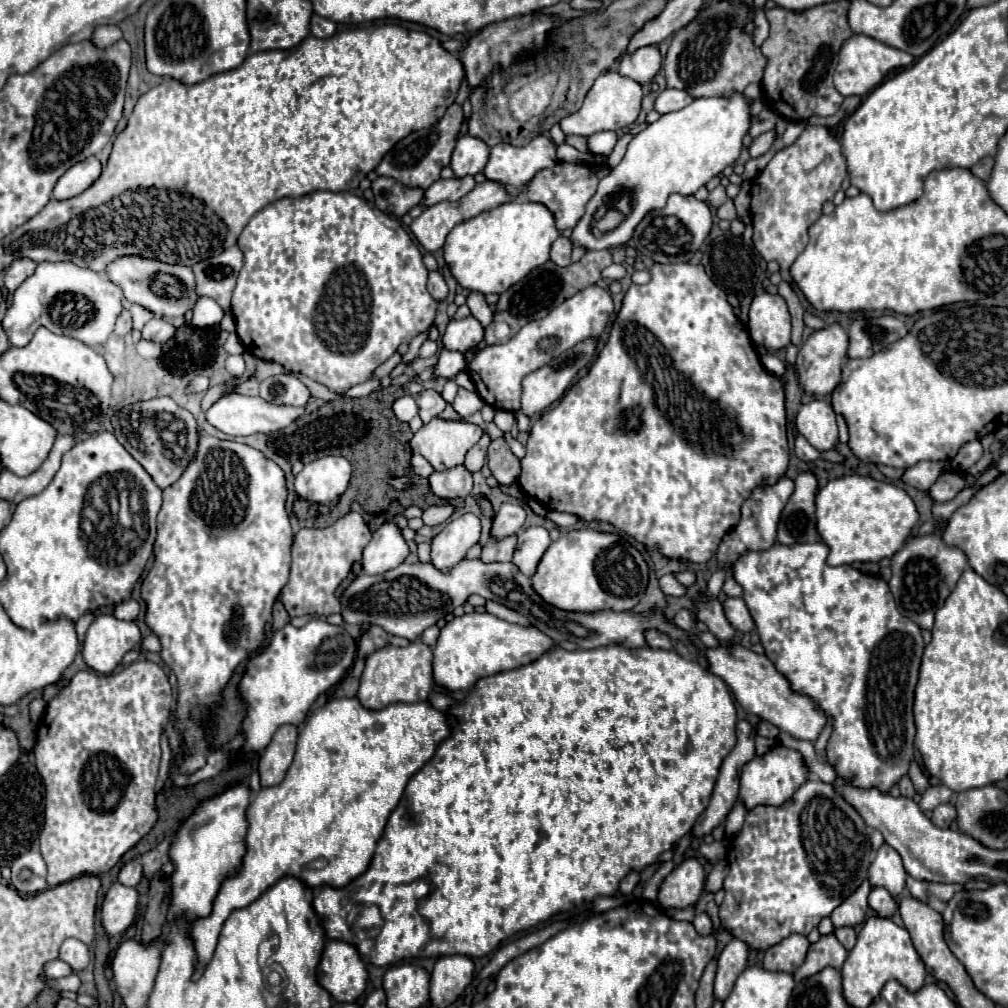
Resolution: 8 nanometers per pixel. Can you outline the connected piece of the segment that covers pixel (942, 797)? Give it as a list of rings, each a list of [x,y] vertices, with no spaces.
[[[943,784],[929,786],[923,792],[923,796],[919,800],[919,806],[921,806],[921,810],[933,810],[935,806],[939,806],[943,802],[949,802],[949,796],[951,796],[951,790],[947,786],[943,786]]]

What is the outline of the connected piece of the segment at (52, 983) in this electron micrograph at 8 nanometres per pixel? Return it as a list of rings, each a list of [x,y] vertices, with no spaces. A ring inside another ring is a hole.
[[[71,974],[67,977],[63,977],[62,979],[50,979],[45,978],[46,984],[48,987],[59,990],[59,991],[78,991],[81,980],[76,974]]]

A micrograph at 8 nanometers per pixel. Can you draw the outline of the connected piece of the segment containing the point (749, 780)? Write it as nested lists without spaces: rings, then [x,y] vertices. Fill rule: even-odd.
[[[775,746],[767,754],[755,756],[743,766],[743,772],[739,776],[739,798],[745,802],[747,808],[753,808],[757,804],[779,806],[793,796],[793,792],[807,780],[807,776],[809,776],[809,770],[803,764],[803,758],[797,750]]]

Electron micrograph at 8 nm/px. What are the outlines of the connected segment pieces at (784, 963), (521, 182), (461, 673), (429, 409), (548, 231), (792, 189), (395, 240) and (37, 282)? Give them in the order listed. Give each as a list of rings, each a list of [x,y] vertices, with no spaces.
[[[791,934],[783,938],[779,944],[765,950],[763,968],[773,972],[793,974],[795,968],[803,964],[807,950],[809,950],[809,940],[803,934]]]
[[[537,136],[527,146],[511,146],[507,142],[499,142],[497,146],[493,146],[491,154],[489,154],[489,162],[487,162],[483,174],[487,176],[487,180],[495,180],[495,182],[505,184],[511,194],[519,194],[519,192],[523,192],[527,182],[541,168],[551,168],[551,164],[557,164],[555,142],[551,138],[547,138],[547,136]]]
[[[487,612],[455,616],[441,628],[441,636],[433,648],[433,678],[435,684],[447,690],[467,690],[475,680],[529,664],[553,646],[555,642],[549,636],[543,636],[535,626],[511,624]]]
[[[423,390],[421,394],[415,396],[415,402],[417,402],[417,406],[419,406],[419,416],[421,416],[421,420],[423,420],[425,424],[427,424],[431,418],[439,416],[441,410],[445,408],[445,400],[443,400],[441,394],[435,392],[435,390]]]
[[[507,202],[491,212],[457,224],[449,232],[443,250],[451,274],[463,288],[483,294],[501,294],[523,280],[533,268],[545,264],[551,244],[557,238],[559,230],[547,206],[537,202]]]
[[[805,126],[795,144],[779,150],[771,162],[751,180],[753,246],[769,262],[777,260],[781,276],[789,280],[789,268],[807,244],[809,226],[823,214],[823,204],[831,202],[847,174],[839,142],[825,126]]]
[[[311,192],[301,198],[281,198],[277,202],[271,202],[267,208],[257,212],[245,230],[239,236],[239,248],[245,252],[243,268],[237,278],[237,286],[233,290],[231,310],[237,322],[237,336],[243,342],[245,350],[253,356],[269,362],[277,362],[285,366],[287,370],[301,372],[319,384],[327,386],[329,392],[345,394],[351,386],[369,382],[373,378],[373,372],[379,364],[383,364],[387,358],[391,358],[401,344],[409,344],[419,332],[427,330],[435,320],[437,302],[427,292],[427,268],[421,260],[421,250],[413,236],[403,228],[403,224],[377,208],[371,208],[363,198],[351,194],[351,192]]]
[[[43,262],[37,264],[35,272],[13,292],[3,328],[13,346],[27,346],[39,326],[55,334],[71,336],[87,346],[99,346],[113,332],[115,320],[123,308],[121,298],[123,292],[119,292],[119,286],[105,274],[91,268],[79,268],[71,262]]]

